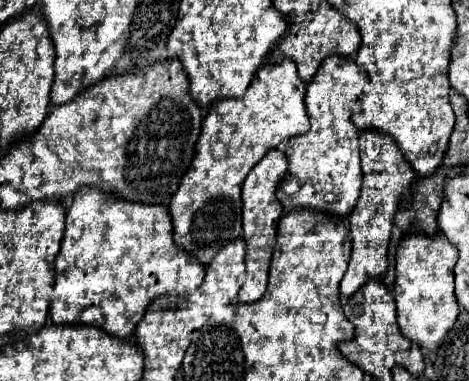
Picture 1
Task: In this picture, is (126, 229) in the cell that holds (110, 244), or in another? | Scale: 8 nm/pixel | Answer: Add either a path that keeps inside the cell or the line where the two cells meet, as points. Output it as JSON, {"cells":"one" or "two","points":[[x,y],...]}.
{"cells":"one","points":[[115,234]]}

